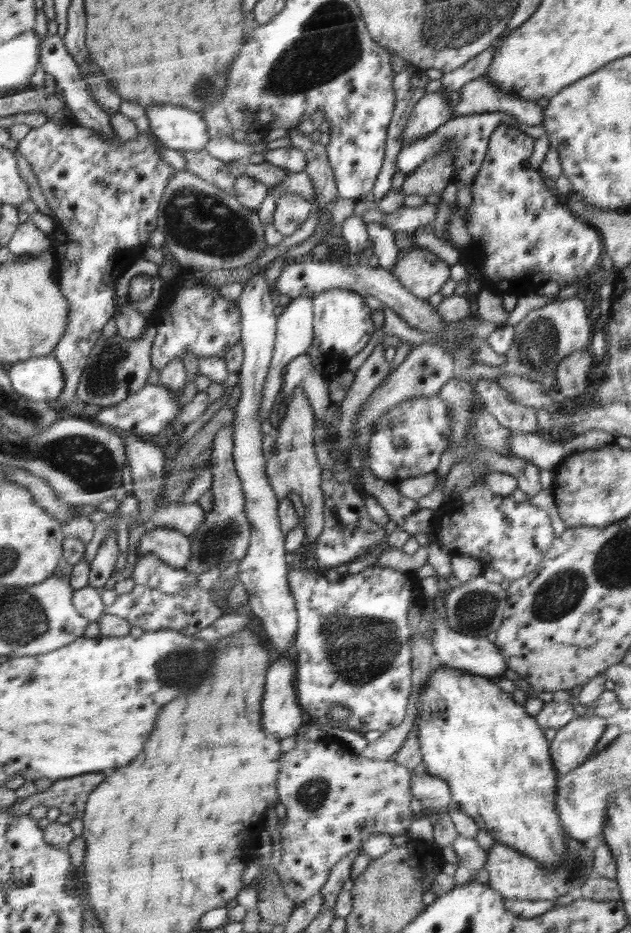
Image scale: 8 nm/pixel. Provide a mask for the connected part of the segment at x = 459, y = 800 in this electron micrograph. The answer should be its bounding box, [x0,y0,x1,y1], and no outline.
[416,665,571,870]

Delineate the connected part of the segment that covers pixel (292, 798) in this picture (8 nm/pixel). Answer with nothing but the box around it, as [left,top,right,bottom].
[276,727,413,907]

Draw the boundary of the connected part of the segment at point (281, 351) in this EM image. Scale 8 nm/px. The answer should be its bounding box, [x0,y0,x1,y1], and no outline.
[259,296,313,419]

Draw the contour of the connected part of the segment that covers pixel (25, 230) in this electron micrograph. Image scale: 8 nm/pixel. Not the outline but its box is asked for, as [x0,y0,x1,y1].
[6,220,52,258]

